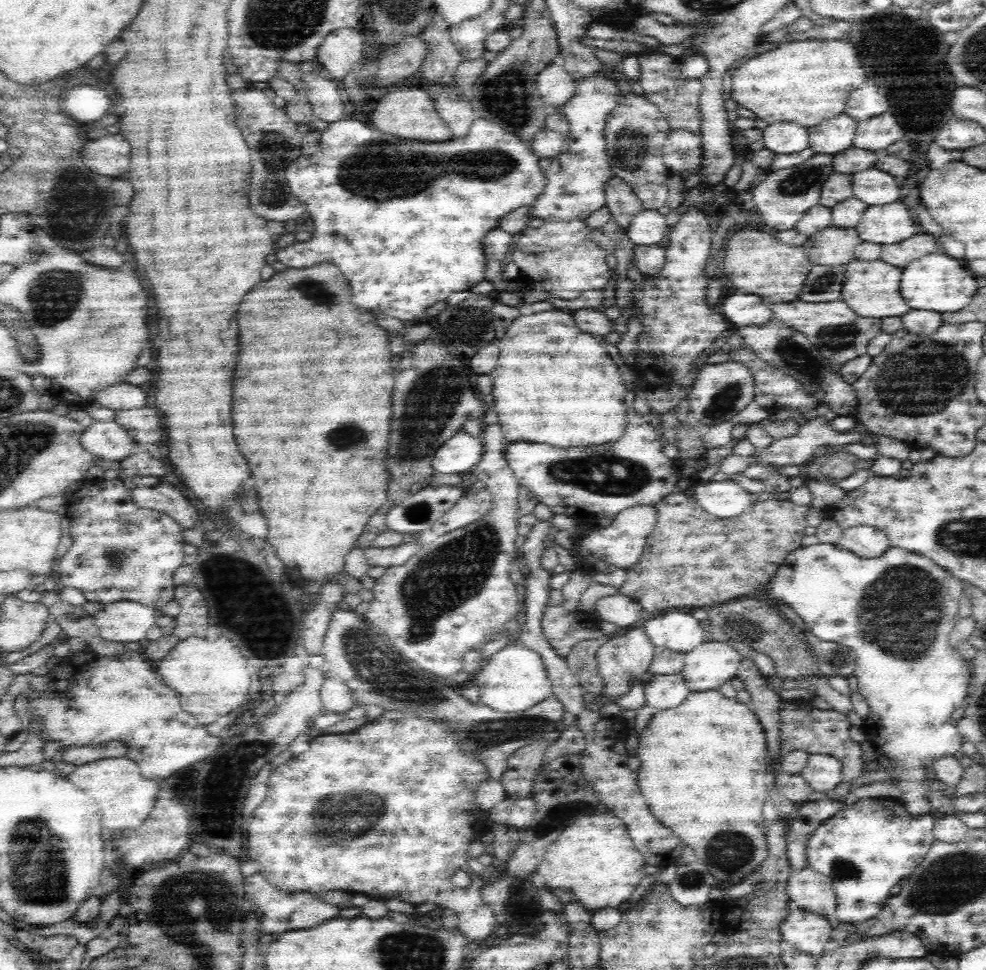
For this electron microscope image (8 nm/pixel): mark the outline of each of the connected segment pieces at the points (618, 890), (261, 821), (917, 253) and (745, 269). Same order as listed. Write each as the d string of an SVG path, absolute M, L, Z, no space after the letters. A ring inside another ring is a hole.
M610 814L582 816L570 823L548 847L543 861L535 870L544 886L551 892L564 896L571 894L574 902L580 902L588 911L606 908L618 909L636 891L644 872L644 857L632 844L626 826L620 818Z
M416 715L403 716L402 720L378 717L351 733L322 734L311 739L310 748L306 752L295 756L286 764L272 769L267 782L268 794L266 794L266 800L254 812L254 818L248 826L248 840L246 840L245 850L248 858L246 860L260 864L257 874L264 875L268 879L268 885L288 893L307 891L308 893L320 894L320 892L330 892L330 890L344 890L344 892L360 892L360 894L372 896L376 900L396 898L396 900L403 900L414 906L434 903L440 908L452 910L457 915L459 918L458 930L465 938L484 940L494 932L494 924L496 924L498 918L482 900L481 890L486 885L484 876L469 871L465 856L470 842L476 838L479 839L486 832L491 832L492 824L488 825L487 822L489 810L478 810L474 806L474 792L476 792L480 783L488 777L489 772L484 763L472 754L462 754L458 744L456 744L456 738L452 736L452 732L444 724L430 722L430 720L424 720L424 718L416 718ZM458 870L466 871L470 875L470 884L465 889L458 889L452 883L452 876Z
M916 234L894 246L881 245L882 262L888 262L896 268L906 268L912 260L922 258L924 254L936 252L936 240L930 234Z
M743 226L730 237L724 246L724 276L732 290L742 290L748 294L758 294L768 302L797 301L804 286L806 276L813 265L808 260L804 247L796 247L780 242L774 232L763 227Z

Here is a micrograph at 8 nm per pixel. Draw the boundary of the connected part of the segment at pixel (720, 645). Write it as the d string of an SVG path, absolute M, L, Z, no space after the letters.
M710 638L685 653L682 677L690 692L717 689L736 677L741 655L728 643Z

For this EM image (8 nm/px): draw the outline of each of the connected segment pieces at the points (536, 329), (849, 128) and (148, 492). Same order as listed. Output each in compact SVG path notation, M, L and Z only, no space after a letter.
M525 309L526 314L520 318L516 318L514 322L508 328L506 336L500 339L500 360L496 364L496 368L489 372L489 376L492 376L492 382L494 382L494 402L496 402L496 412L498 412L498 420L500 420L500 426L502 426L502 434L508 443L516 442L528 442L536 444L550 444L554 448L576 448L576 446L598 446L608 443L614 443L619 440L626 430L627 426L627 410L624 406L624 396L626 396L626 384L622 382L620 374L618 374L618 367L614 361L610 360L610 356L606 354L606 349L600 346L600 338L594 338L594 335L584 334L582 330L576 328L576 324L573 321L572 313L563 311L562 309L552 309L550 311L539 312L538 314L528 314L528 310Z
M840 114L810 130L810 148L818 154L838 154L854 146L854 134L856 122L850 116Z
M174 483L166 484L163 488L136 487L131 490L131 495L137 507L155 511L163 509L184 531L189 531L189 528L200 524L198 510Z

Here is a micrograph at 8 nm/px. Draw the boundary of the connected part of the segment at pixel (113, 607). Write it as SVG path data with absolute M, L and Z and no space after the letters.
M119 600L102 606L94 615L98 634L108 642L138 642L155 624L159 613L151 606L129 600Z

